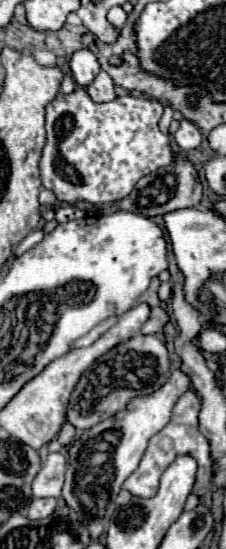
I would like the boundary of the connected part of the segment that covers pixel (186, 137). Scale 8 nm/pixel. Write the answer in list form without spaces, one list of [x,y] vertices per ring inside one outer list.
[[[182,119],[178,131],[174,133],[174,139],[182,149],[196,149],[200,145],[200,131],[194,123],[190,123],[188,119]]]

